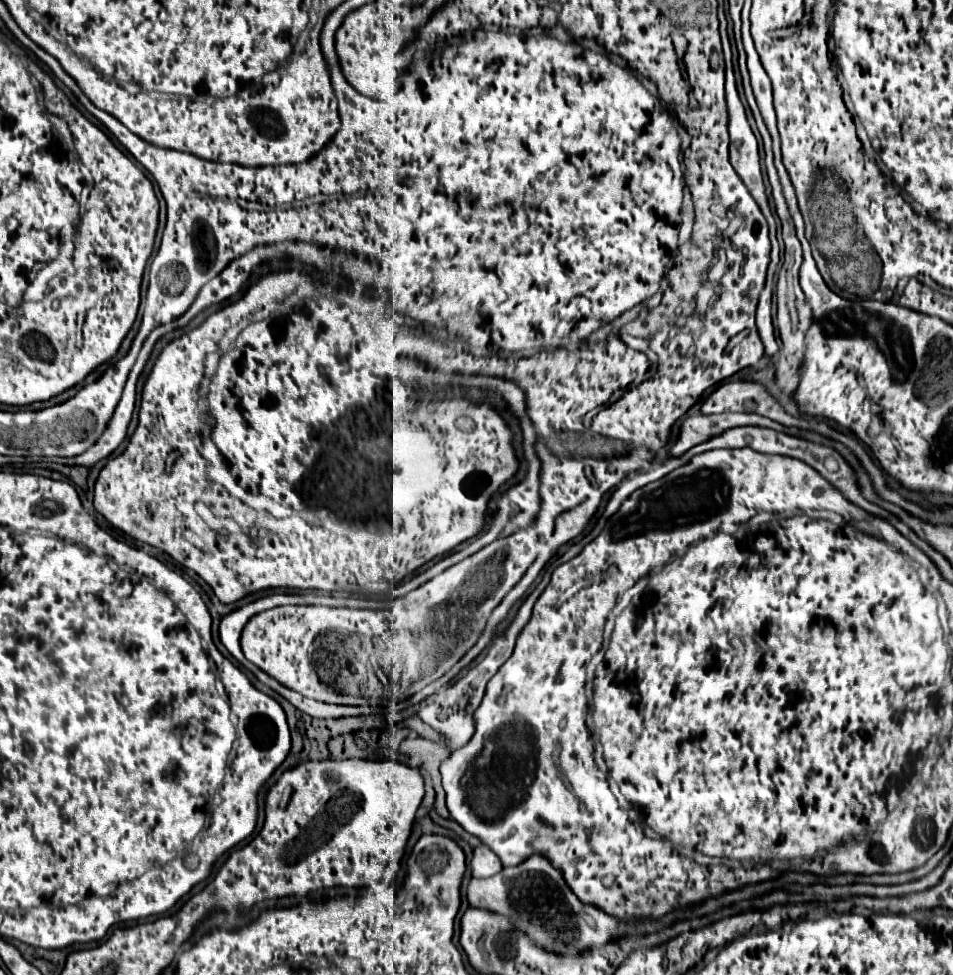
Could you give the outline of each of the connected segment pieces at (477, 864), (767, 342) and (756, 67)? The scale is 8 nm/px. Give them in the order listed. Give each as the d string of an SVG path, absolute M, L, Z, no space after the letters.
M481 844L473 851L471 869L473 877L488 878L499 873L502 870L502 864L488 847Z
M768 278L768 284L762 290L756 310L756 326L760 340L764 344L766 356L772 356L778 352L778 344L774 338L774 326L772 326L772 318L770 318L770 308L772 308L772 278Z
M742 16L742 38L744 38L744 50L748 54L748 72L750 72L750 80L752 80L752 90L758 102L758 108L764 116L764 122L768 126L768 130L778 130L776 128L776 112L773 106L773 91L770 86L770 78L766 74L766 70L760 64L760 56L754 48L754 40L750 36L750 20L748 16Z

